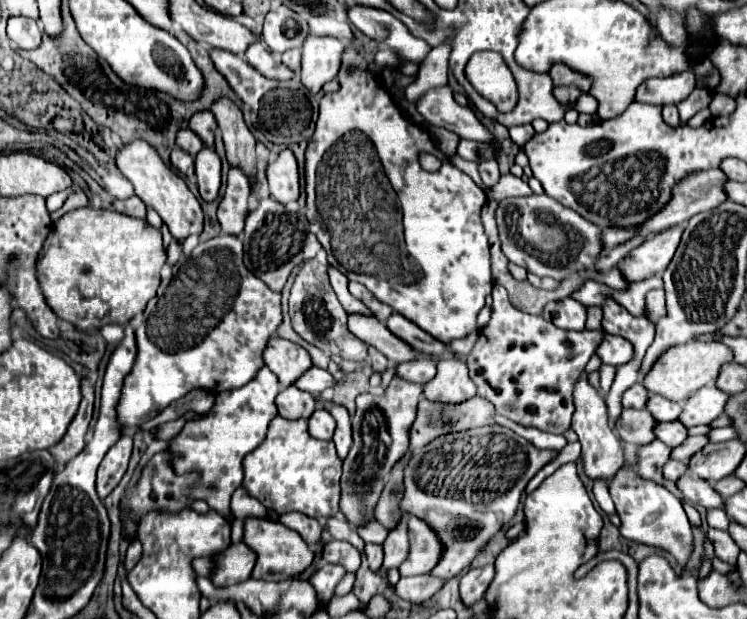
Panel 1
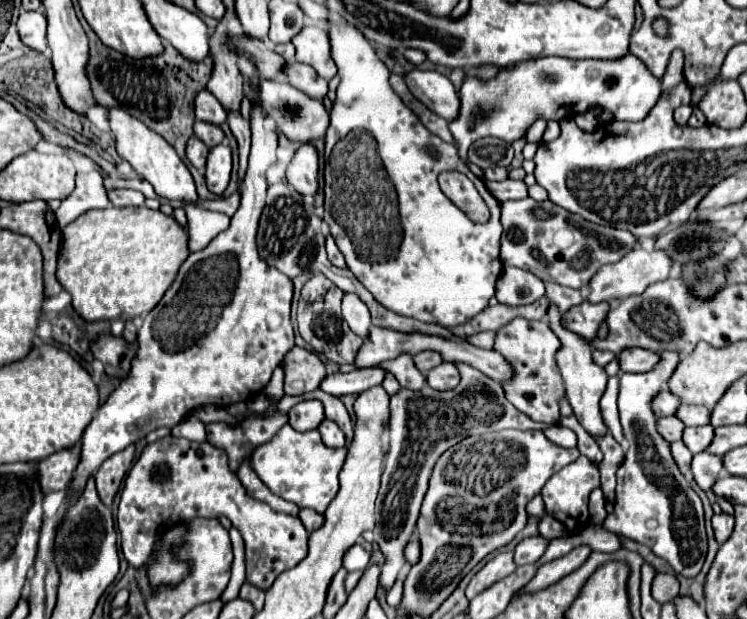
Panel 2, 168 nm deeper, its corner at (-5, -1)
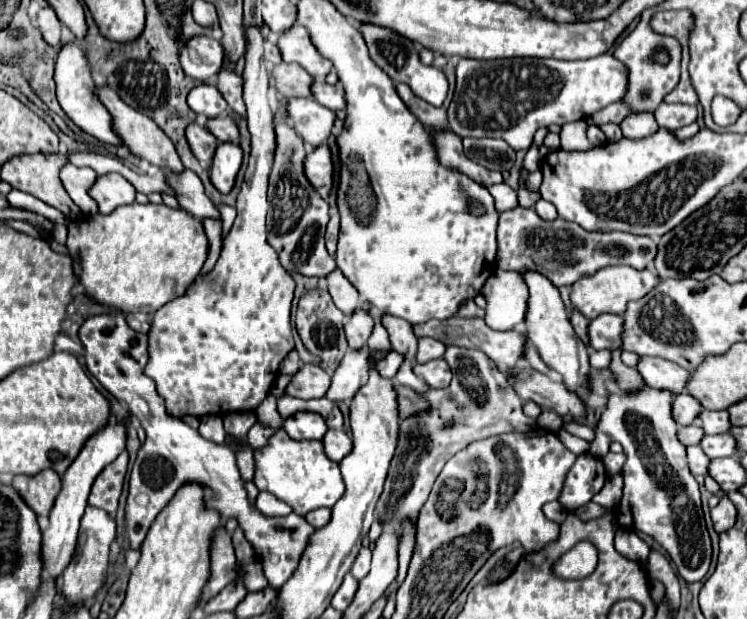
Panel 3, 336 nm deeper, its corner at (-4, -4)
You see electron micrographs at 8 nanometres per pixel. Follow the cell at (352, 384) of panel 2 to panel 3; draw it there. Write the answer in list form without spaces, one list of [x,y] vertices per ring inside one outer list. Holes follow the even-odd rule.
[[[392,350],[386,358],[382,358],[382,360],[378,362],[378,372],[380,372],[384,378],[394,378],[394,374],[396,374],[398,368],[402,366],[402,362],[404,362],[404,356]]]

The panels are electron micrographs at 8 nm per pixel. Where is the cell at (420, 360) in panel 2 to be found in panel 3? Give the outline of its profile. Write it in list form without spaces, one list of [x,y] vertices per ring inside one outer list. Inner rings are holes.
[[[418,338],[418,354],[416,354],[416,360],[418,362],[428,362],[428,360],[436,360],[436,358],[442,358],[444,354],[444,344],[436,338]]]

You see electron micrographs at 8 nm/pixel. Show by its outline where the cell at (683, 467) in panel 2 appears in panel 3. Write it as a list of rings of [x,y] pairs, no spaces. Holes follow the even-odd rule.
[[[700,446],[688,448],[688,466],[694,476],[708,474],[708,464],[710,464],[710,458],[704,454],[704,450]]]

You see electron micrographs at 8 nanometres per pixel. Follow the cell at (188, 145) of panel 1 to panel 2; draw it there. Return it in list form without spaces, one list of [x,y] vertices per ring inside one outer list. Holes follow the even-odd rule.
[[[197,121],[197,123],[193,125],[193,131],[195,131],[195,135],[197,135],[209,149],[213,149],[215,145],[219,145],[219,143],[223,141],[223,131],[221,131],[221,127],[215,127],[215,125],[211,125],[211,123]]]

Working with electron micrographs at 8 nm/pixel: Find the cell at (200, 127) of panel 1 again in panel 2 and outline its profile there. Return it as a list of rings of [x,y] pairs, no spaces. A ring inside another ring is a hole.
[[[201,91],[195,97],[195,117],[211,125],[223,125],[227,121],[225,109],[209,91]]]

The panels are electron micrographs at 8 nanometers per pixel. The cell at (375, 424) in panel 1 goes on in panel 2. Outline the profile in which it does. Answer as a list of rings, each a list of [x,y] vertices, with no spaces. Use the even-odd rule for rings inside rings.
[[[399,355],[397,359],[383,361],[379,367],[383,367],[385,371],[391,371],[397,377],[399,385],[405,389],[419,391],[425,387],[425,375],[413,365],[411,355]]]

